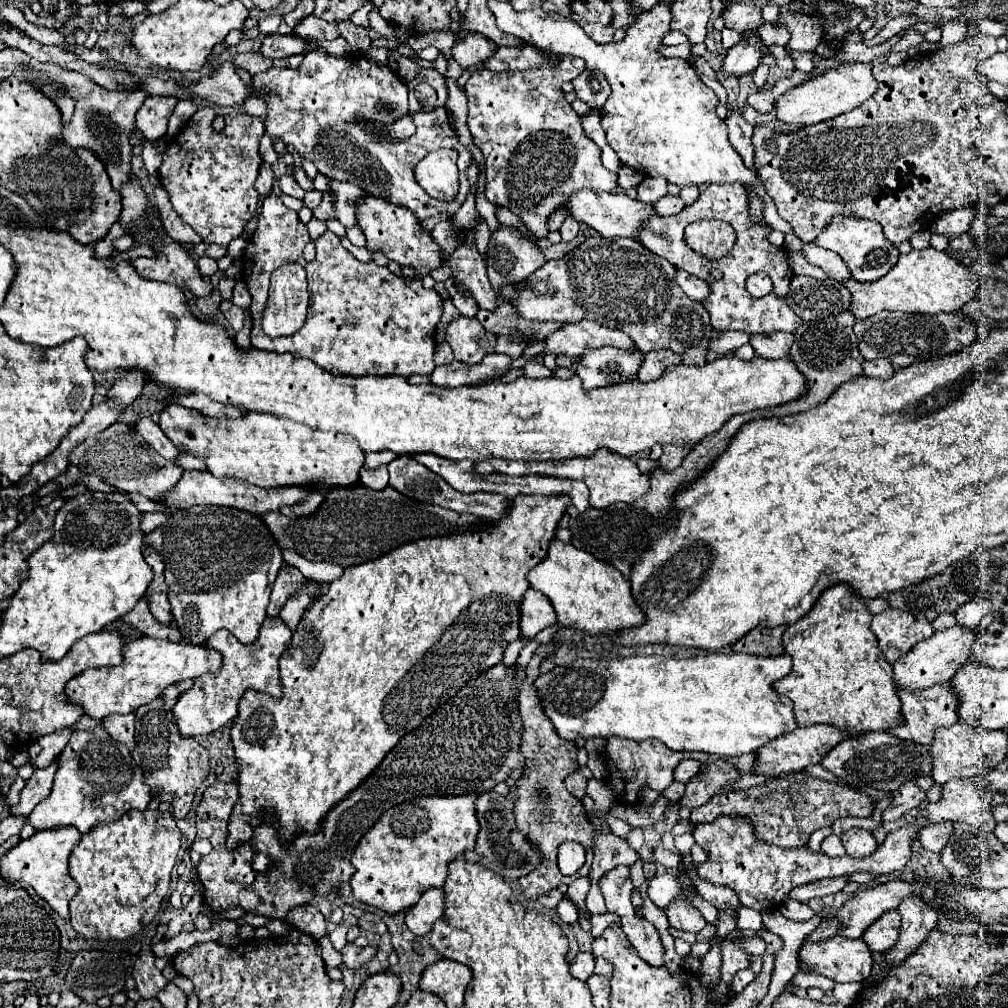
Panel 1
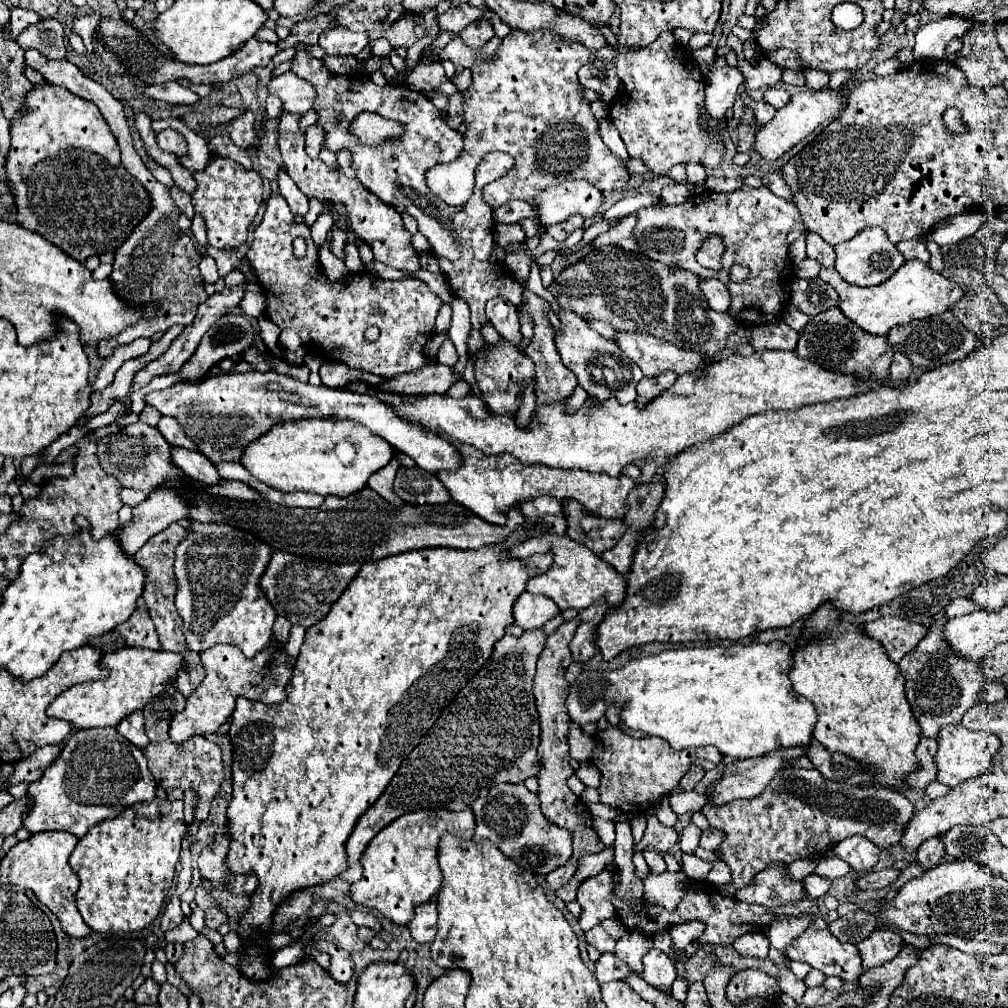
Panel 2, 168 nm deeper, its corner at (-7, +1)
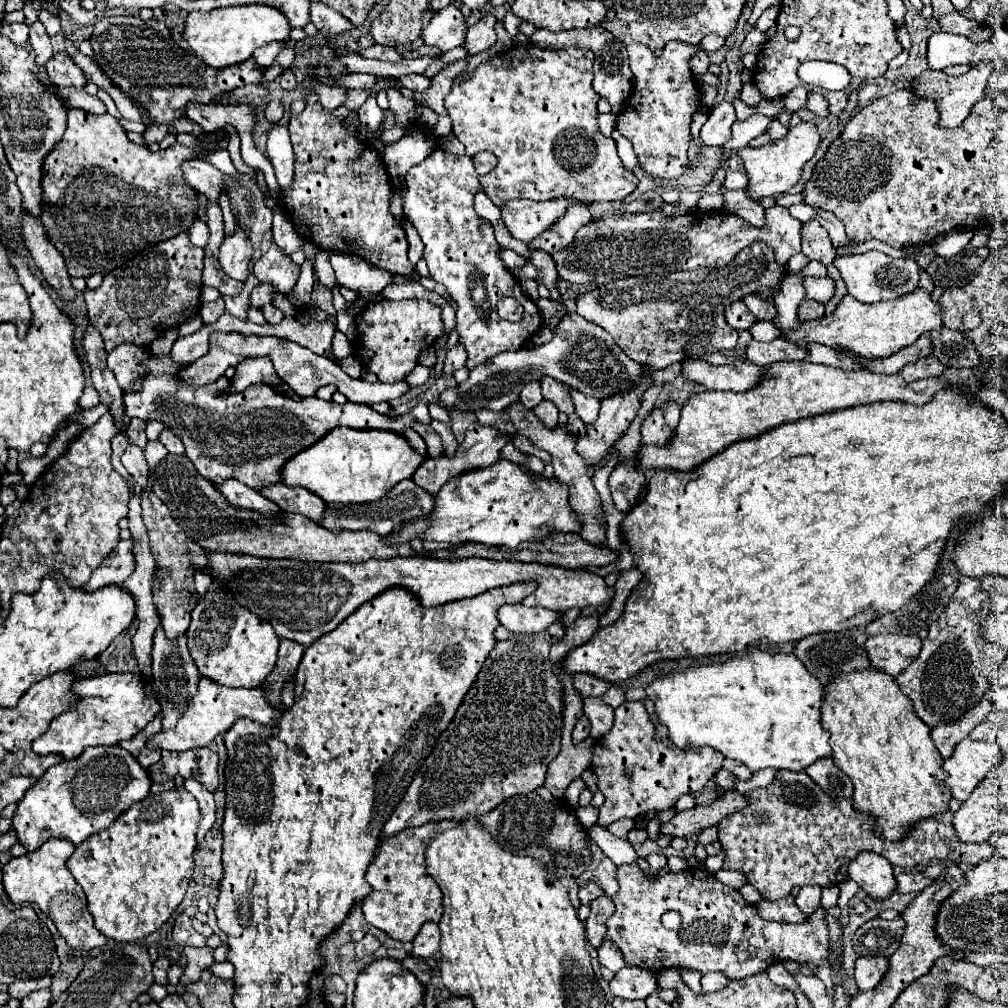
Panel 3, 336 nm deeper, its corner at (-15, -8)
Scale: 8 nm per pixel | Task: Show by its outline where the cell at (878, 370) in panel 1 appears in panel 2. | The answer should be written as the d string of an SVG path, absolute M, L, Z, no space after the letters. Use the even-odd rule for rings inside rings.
M896 353L896 357L892 359L892 365L890 365L892 381L906 381L910 373L912 373L912 363L902 353Z

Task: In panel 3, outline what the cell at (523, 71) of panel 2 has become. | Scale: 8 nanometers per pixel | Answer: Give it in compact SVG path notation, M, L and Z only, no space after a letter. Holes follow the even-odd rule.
M534 44L514 46L482 62L470 72L468 80L452 86L444 100L452 120L452 134L466 146L468 154L490 150L498 158L498 166L478 178L496 206L514 198L544 202L566 196L584 204L622 200L638 186L634 172L624 168L616 152L616 142L598 130L596 102L600 96L592 90L592 60L594 54L590 50L576 46L566 50L548 50Z

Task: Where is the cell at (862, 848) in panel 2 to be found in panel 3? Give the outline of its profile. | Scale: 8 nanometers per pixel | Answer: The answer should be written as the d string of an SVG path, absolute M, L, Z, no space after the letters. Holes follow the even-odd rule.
M860 852L848 866L848 876L876 902L888 900L896 890L892 866L872 852Z

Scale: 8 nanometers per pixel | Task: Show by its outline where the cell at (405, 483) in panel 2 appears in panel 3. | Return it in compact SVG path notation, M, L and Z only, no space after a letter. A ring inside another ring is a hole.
M404 480L404 482L396 484L384 498L380 498L376 502L352 504L352 506L328 506L326 504L326 510L316 524L324 526L326 530L332 530L336 534L338 534L338 530L372 530L380 536L386 536L394 528L398 528L402 522L428 514L432 510L432 506L434 506L434 498L428 492L414 486L412 480Z

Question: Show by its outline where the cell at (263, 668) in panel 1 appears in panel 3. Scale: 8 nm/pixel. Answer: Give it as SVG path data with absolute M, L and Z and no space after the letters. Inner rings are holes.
M200 678L198 692L188 704L188 710L180 716L176 728L172 730L162 730L160 734L152 736L148 740L150 750L170 750L170 752L186 752L198 746L208 746L218 734L228 732L228 728L238 720L238 718L250 718L260 724L276 722L280 716L280 710L274 710L266 700L264 700L264 690L262 688L226 688L210 678Z

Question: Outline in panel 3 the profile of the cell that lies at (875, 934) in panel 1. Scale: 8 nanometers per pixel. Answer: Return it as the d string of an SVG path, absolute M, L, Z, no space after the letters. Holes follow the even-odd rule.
M858 958L854 968L854 980L860 992L872 990L888 970L886 958Z

